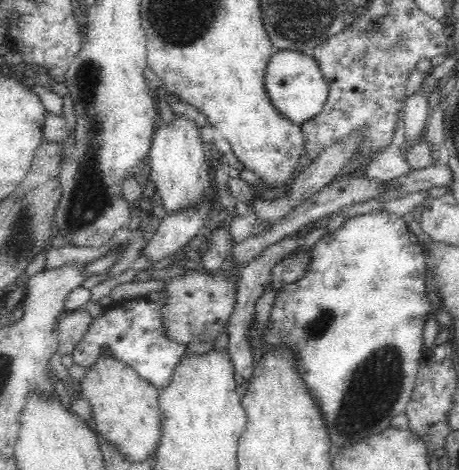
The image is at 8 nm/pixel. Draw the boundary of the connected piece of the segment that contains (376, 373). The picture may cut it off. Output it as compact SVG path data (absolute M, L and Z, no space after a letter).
M379 208L368 214L348 218L333 233L320 238L312 249L311 262L307 264L303 278L297 278L295 282L283 284L272 291L274 302L270 310L269 323L263 332L259 352L261 352L261 357L264 357L285 347L287 351L293 353L293 357L297 359L295 367L301 377L301 383L305 383L305 389L309 391L313 401L319 405L332 446L343 449L349 444L365 442L375 434L389 430L393 418L406 412L406 406L409 404L417 373L420 370L421 356L424 353L423 328L427 314L433 309L432 301L434 299L425 291L425 266L424 251L414 240L404 218Z

